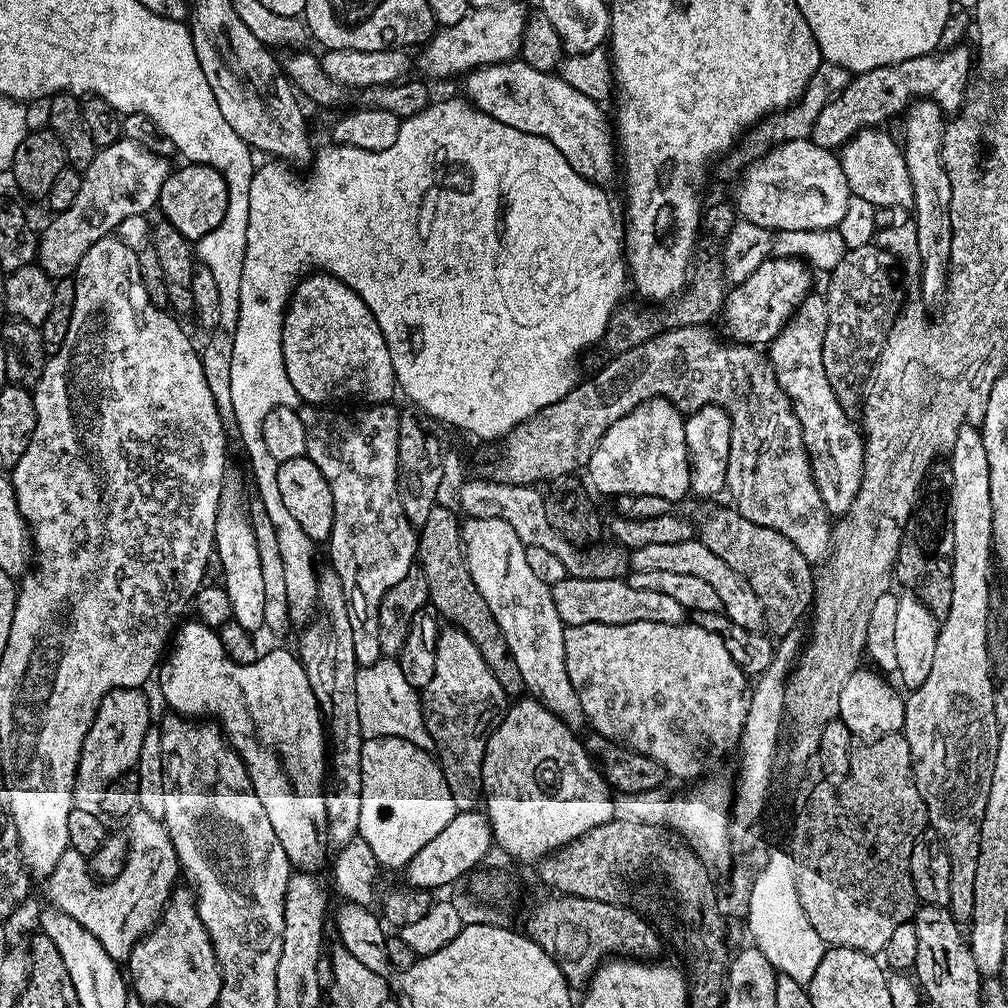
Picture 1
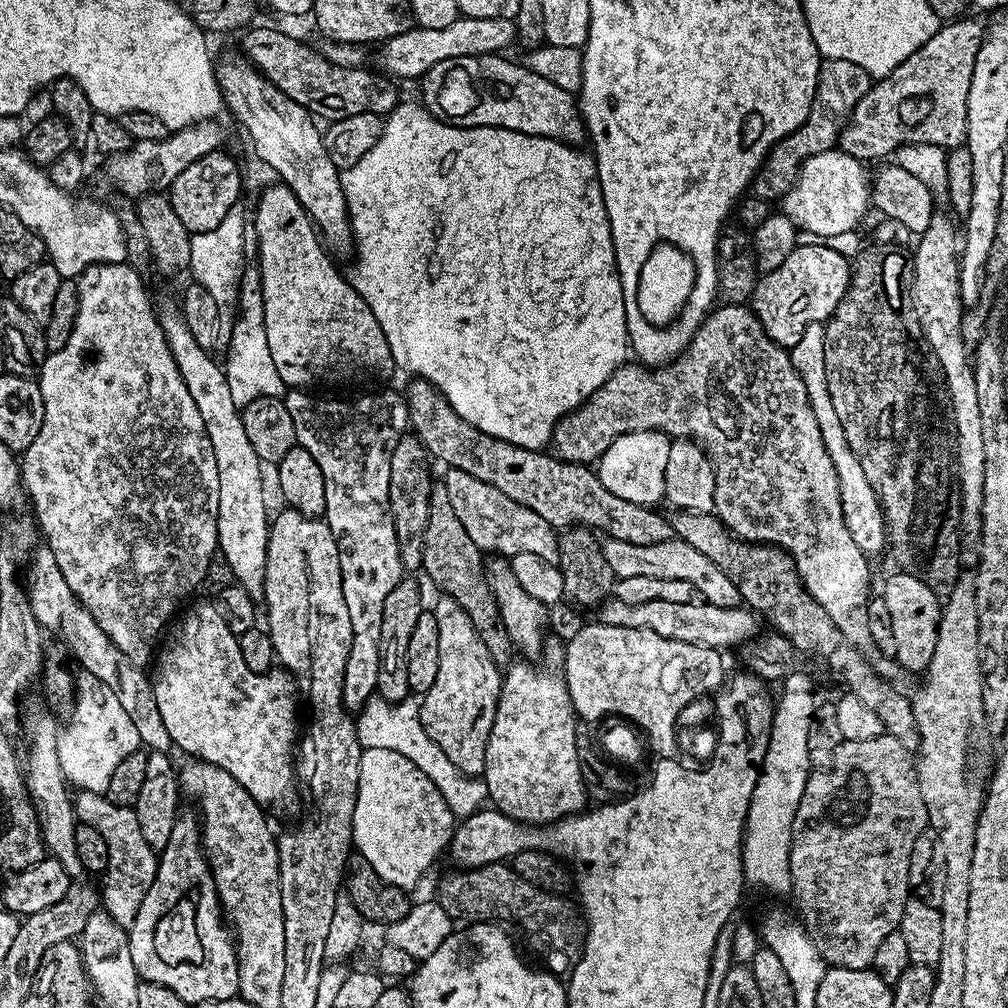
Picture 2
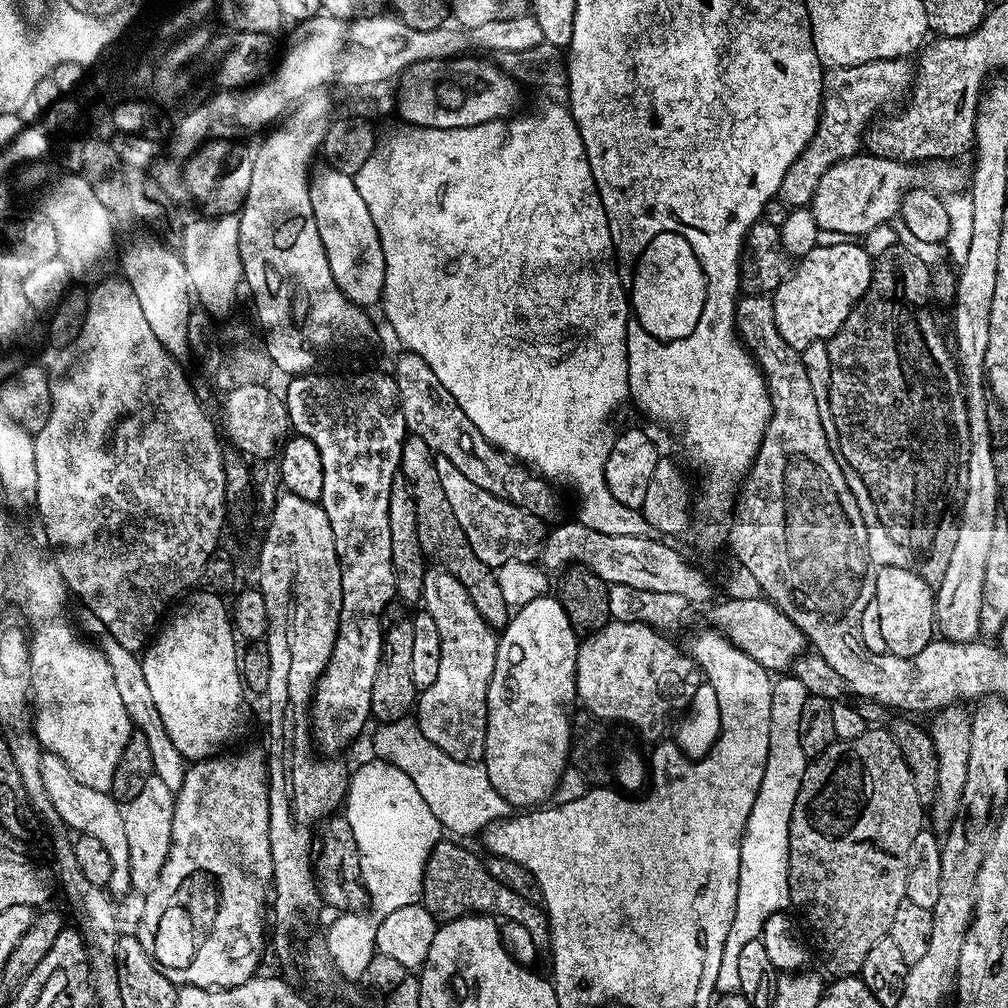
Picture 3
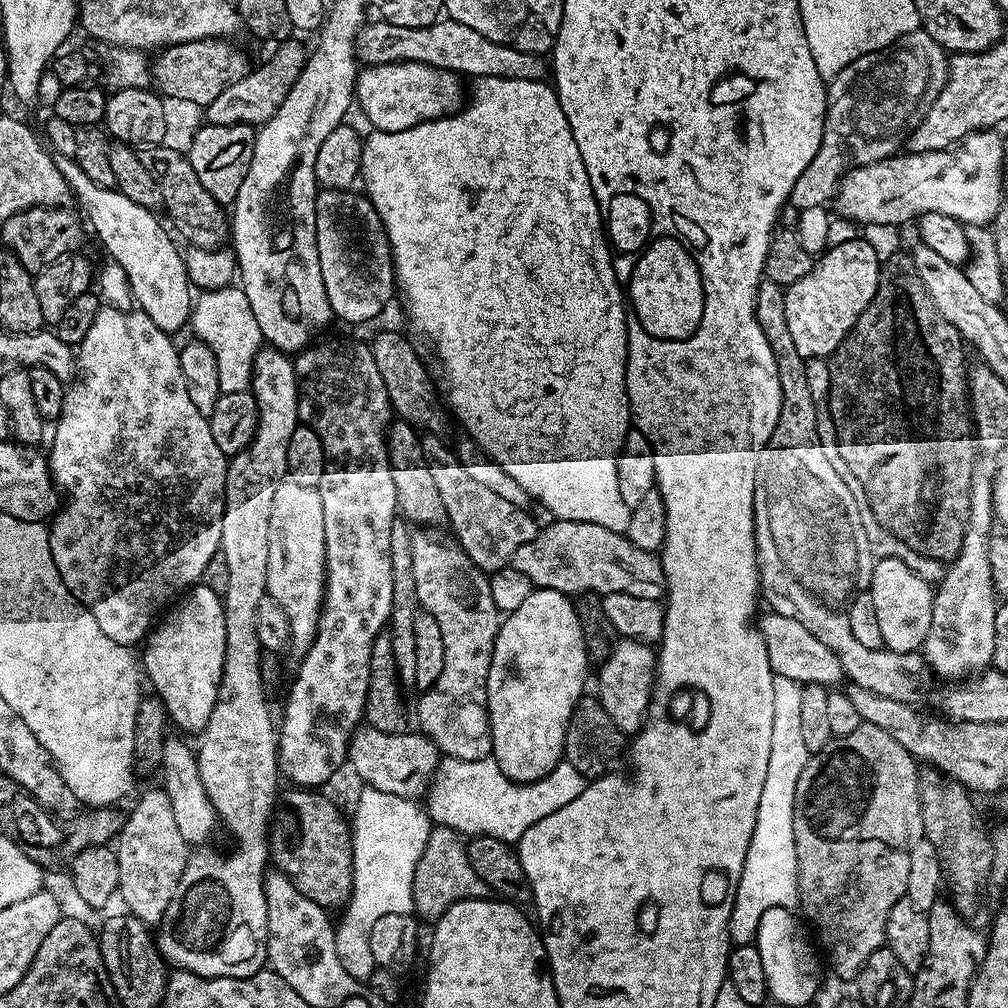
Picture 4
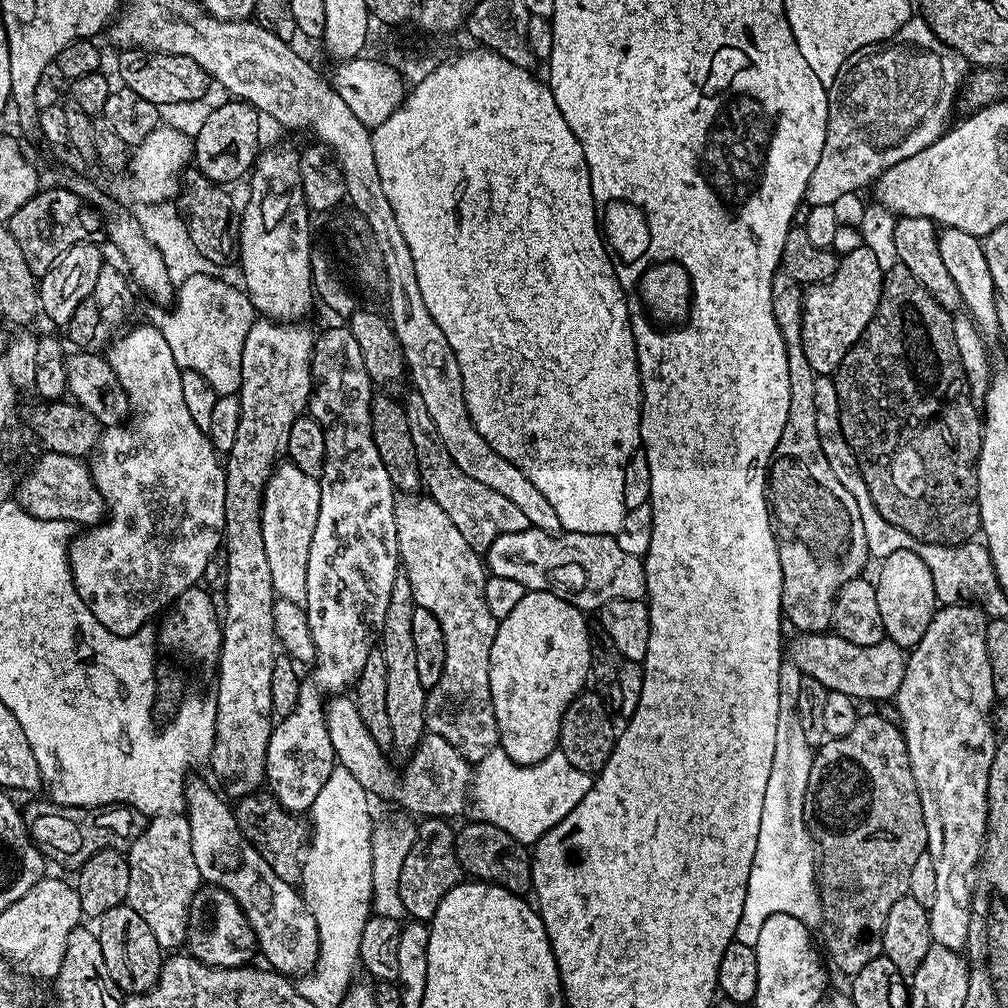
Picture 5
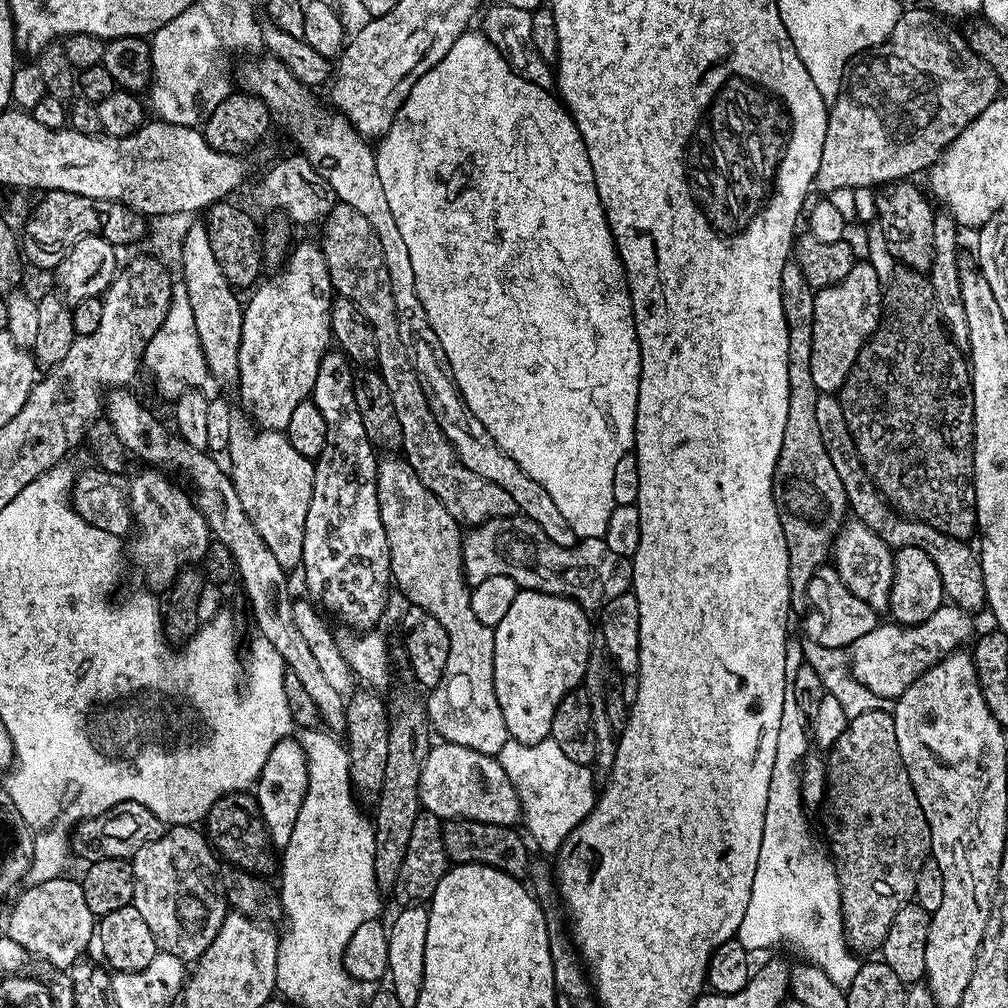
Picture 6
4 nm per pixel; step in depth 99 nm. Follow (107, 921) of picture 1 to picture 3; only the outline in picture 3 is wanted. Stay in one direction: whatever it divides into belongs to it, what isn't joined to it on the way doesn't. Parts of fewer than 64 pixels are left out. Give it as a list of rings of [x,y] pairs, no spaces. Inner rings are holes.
[[[44,752],[40,757],[42,766],[42,786],[46,786],[46,794],[56,811],[56,817],[64,822],[68,828],[73,828],[73,833],[81,836],[93,836],[106,846],[112,863],[111,878],[108,883],[109,895],[118,899],[128,892],[133,891],[132,879],[130,878],[130,842],[126,842],[126,822],[121,805],[113,796],[102,790],[94,790],[94,786],[86,786],[78,782],[74,774],[70,774],[70,766],[62,762],[52,752]]]

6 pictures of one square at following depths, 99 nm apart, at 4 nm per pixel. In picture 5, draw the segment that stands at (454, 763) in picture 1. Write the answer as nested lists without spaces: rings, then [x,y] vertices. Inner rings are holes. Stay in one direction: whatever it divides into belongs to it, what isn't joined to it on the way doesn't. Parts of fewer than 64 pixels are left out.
[[[400,494],[394,506],[396,533],[400,547],[402,571],[410,578],[410,590],[418,608],[430,610],[442,626],[442,638],[446,642],[446,666],[442,666],[442,678],[428,692],[424,711],[424,726],[431,735],[446,738],[454,750],[462,753],[469,762],[477,762],[498,747],[500,731],[496,721],[494,702],[490,694],[490,646],[494,646],[494,634],[498,621],[486,606],[486,582],[489,573],[481,553],[462,538],[454,522],[427,494]]]

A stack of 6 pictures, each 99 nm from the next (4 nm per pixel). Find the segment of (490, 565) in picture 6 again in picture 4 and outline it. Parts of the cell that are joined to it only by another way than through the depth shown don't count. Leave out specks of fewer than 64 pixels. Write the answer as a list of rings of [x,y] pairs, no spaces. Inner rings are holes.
[[[553,519],[551,523],[545,528],[543,525],[533,540],[526,542],[526,546],[518,546],[512,555],[511,567],[522,570],[536,588],[549,588],[565,594],[592,593],[601,598],[610,594],[634,594],[634,598],[660,600],[665,595],[664,571],[657,553],[636,548],[625,533],[606,530],[606,526],[558,519]]]

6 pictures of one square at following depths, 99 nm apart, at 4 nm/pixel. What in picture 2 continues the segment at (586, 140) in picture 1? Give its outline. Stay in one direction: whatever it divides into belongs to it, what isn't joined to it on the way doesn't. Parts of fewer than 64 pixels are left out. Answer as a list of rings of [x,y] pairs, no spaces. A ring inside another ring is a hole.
[[[507,55],[446,58],[418,81],[419,99],[428,113],[459,128],[505,128],[531,136],[563,140],[565,144],[585,143],[586,129],[580,105],[573,93],[554,86],[523,63],[507,60]]]

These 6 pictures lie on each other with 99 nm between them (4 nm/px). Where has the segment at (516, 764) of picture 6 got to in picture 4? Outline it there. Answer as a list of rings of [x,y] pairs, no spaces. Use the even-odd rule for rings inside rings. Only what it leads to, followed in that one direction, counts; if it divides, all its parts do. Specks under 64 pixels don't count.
[[[491,756],[476,760],[443,757],[426,794],[426,811],[435,825],[454,829],[462,836],[483,835],[515,844],[534,823],[578,798],[587,783],[585,776],[565,760],[543,779],[520,784],[506,778]]]

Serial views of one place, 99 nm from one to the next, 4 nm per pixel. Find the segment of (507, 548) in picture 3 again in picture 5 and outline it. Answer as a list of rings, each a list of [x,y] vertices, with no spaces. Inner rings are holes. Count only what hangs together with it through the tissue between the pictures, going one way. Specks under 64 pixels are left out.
[[[415,390],[409,391],[409,396],[403,397],[402,403],[406,410],[406,422],[410,422],[410,439],[414,442],[414,454],[418,454],[418,470],[423,491],[431,496],[434,502],[438,502],[442,510],[446,510],[450,522],[458,526],[462,538],[466,538],[472,548],[487,550],[494,538],[530,527],[526,514],[522,514],[522,510],[518,510],[514,502],[509,502],[504,495],[490,490],[490,486],[482,486],[482,482],[477,482],[470,478],[470,474],[462,474],[462,470],[458,470],[454,458],[450,458],[446,451],[446,446],[442,446],[442,438],[438,438],[438,429],[426,410],[426,402],[422,402]]]

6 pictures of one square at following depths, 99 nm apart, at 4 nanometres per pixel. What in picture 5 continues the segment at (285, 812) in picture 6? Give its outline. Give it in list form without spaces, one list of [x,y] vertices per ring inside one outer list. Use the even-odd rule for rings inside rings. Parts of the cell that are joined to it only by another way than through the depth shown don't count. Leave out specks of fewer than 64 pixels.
[[[305,683],[300,689],[300,697],[294,710],[272,729],[272,737],[266,750],[264,779],[267,791],[271,792],[285,812],[307,813],[314,798],[318,798],[322,786],[326,786],[326,778],[330,778],[337,763],[334,746],[330,742],[330,730],[324,717],[325,707],[325,701],[320,701],[315,686]]]

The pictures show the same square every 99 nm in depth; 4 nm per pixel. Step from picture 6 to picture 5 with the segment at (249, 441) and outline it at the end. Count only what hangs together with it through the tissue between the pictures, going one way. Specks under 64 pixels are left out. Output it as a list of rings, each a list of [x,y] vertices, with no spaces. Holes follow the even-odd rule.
[[[290,462],[273,468],[272,477],[264,483],[260,521],[262,546],[266,546],[266,562],[270,562],[272,591],[279,599],[301,606],[306,605],[306,562],[310,562],[310,542],[314,540],[319,505],[319,479],[310,474],[302,474],[302,470]]]

